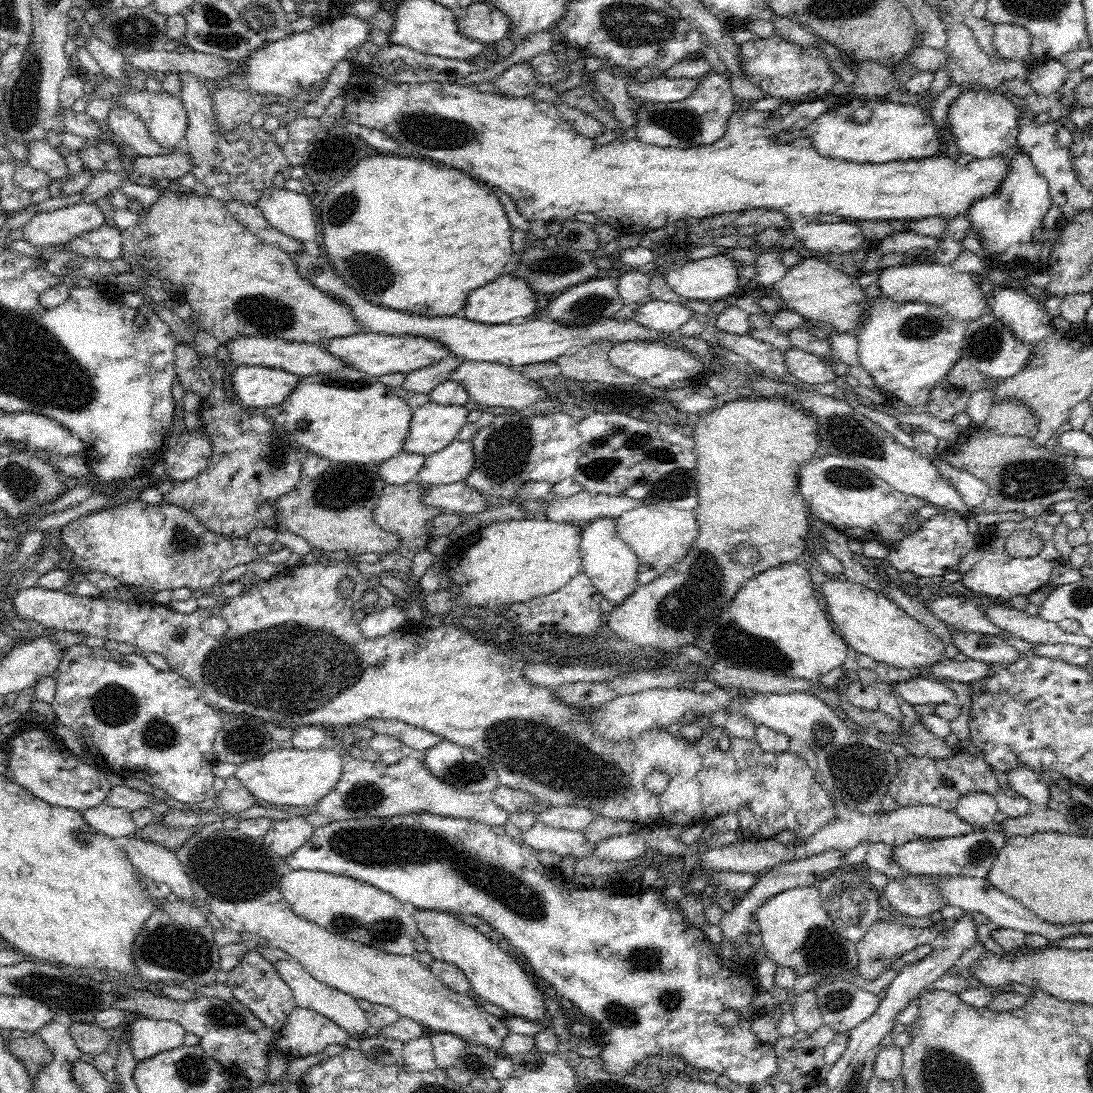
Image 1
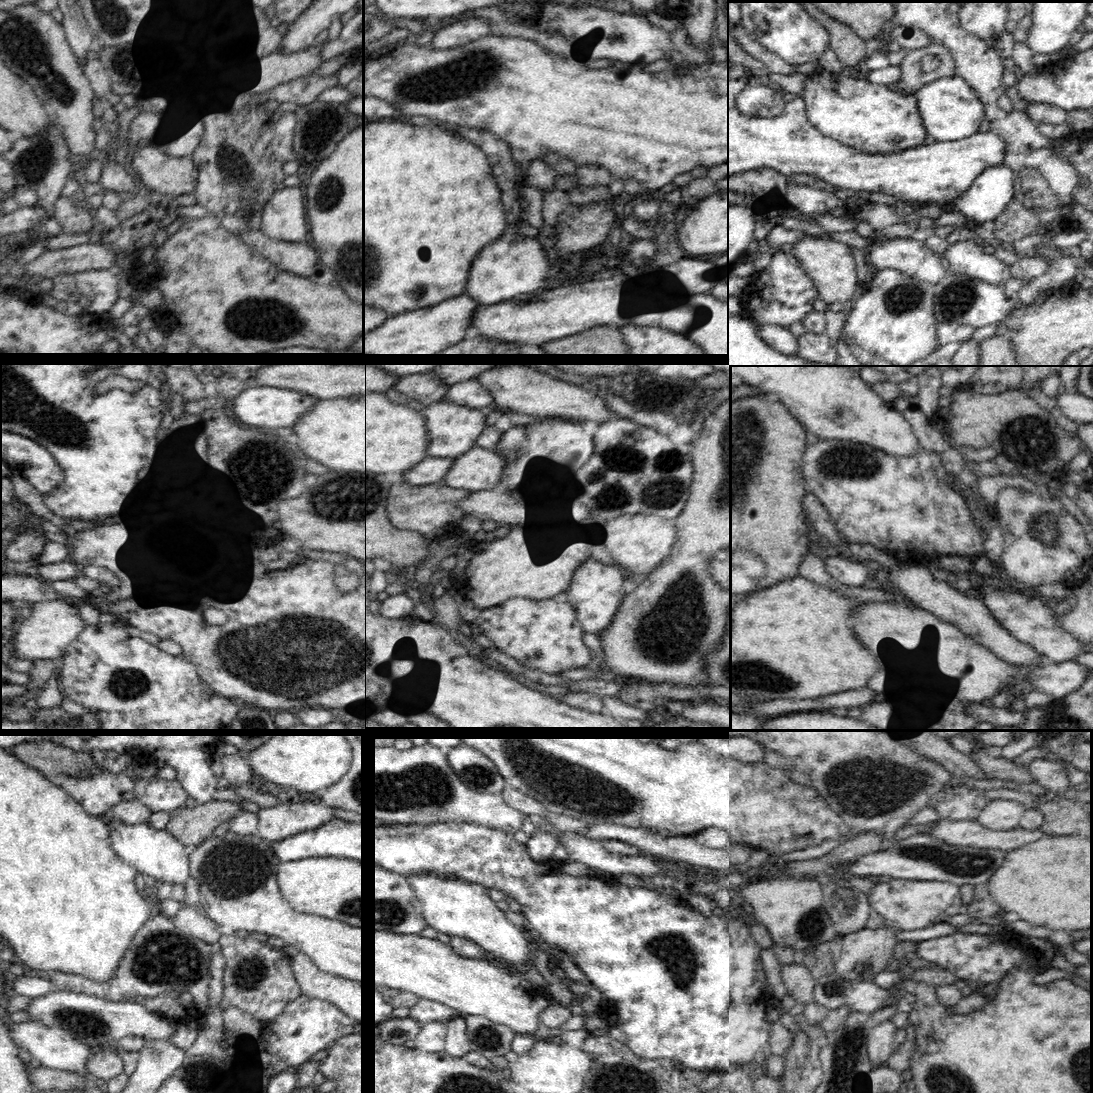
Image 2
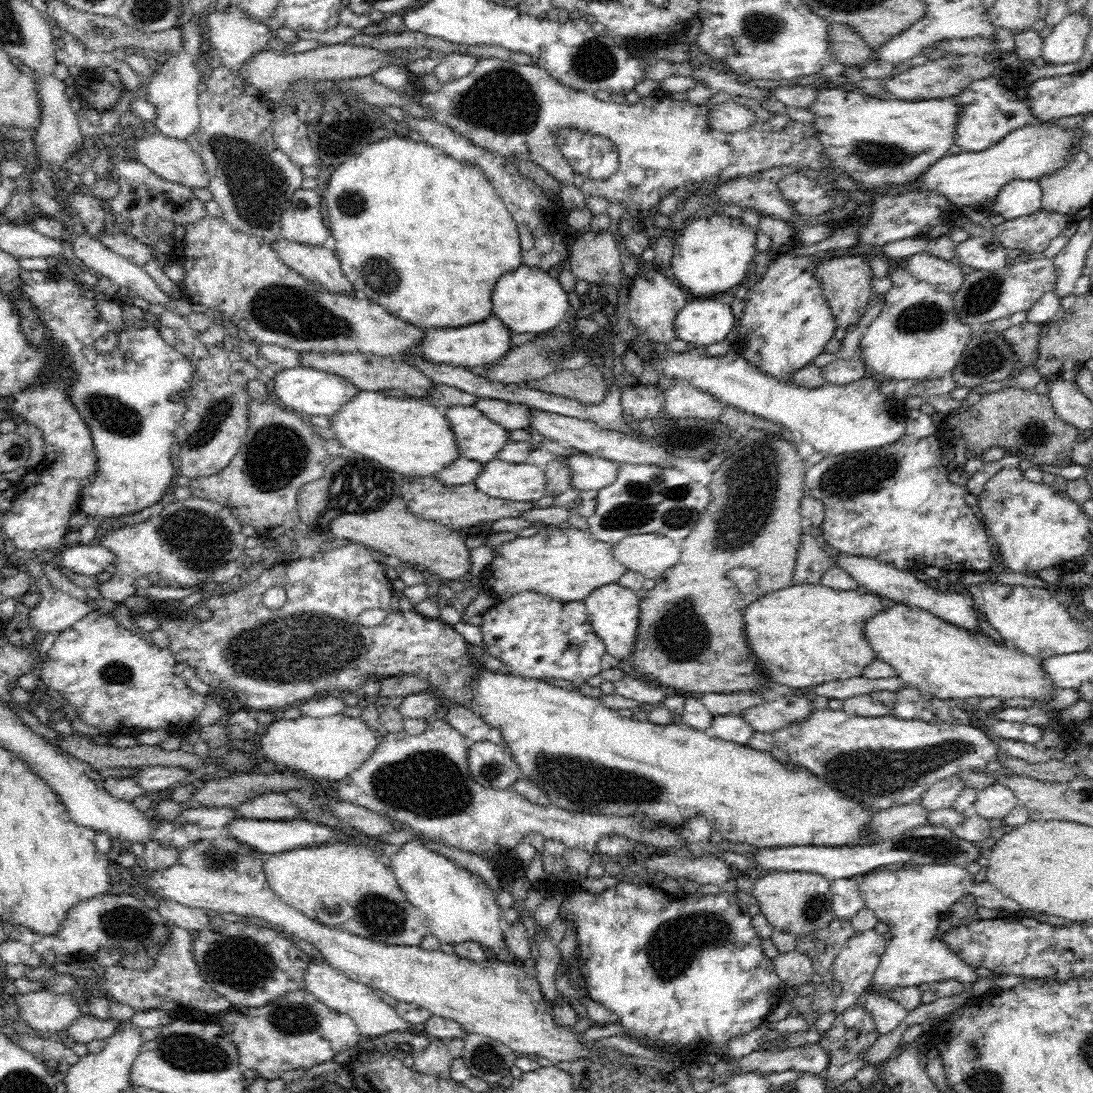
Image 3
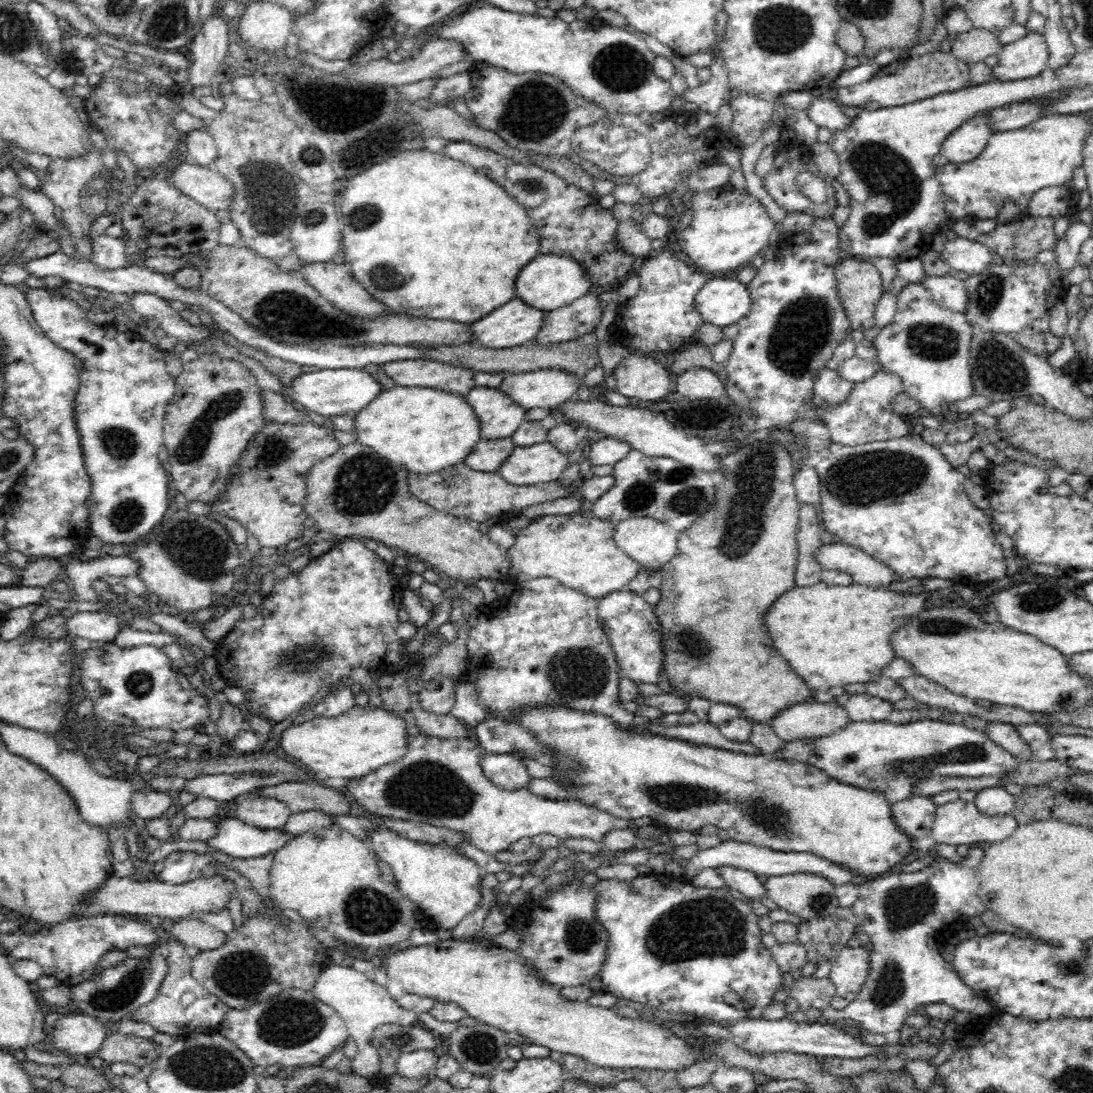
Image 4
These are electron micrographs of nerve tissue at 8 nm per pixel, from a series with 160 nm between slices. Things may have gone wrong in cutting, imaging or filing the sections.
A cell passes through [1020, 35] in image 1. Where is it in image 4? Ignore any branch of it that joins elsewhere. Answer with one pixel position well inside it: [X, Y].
[989, 7]

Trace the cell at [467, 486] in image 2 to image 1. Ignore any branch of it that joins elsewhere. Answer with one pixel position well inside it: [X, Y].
[455, 464]

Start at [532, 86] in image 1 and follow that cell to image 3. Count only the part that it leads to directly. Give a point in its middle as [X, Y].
[457, 66]

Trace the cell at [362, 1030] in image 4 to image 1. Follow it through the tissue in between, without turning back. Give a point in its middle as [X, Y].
[309, 993]

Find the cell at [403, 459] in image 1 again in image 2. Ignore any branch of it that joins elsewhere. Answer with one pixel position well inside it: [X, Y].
[431, 471]

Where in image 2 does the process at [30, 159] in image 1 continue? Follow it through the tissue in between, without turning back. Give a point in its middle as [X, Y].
[76, 220]

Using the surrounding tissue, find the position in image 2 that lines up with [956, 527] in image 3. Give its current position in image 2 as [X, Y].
[967, 529]

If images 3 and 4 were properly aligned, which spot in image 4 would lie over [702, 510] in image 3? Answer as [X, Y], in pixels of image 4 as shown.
[701, 496]

